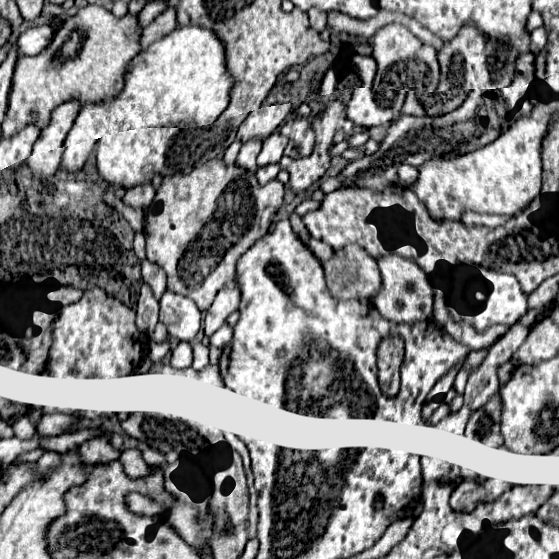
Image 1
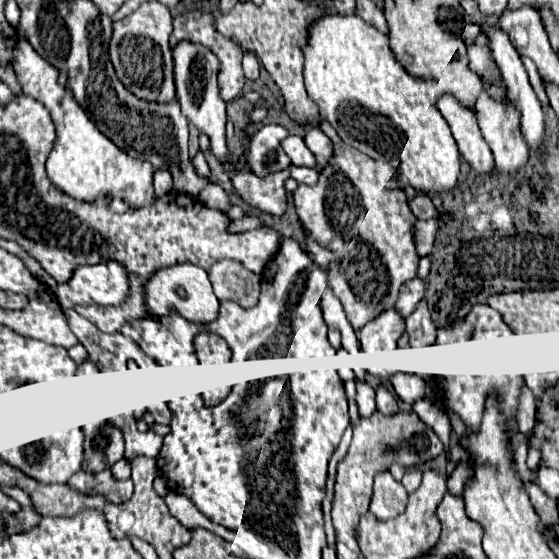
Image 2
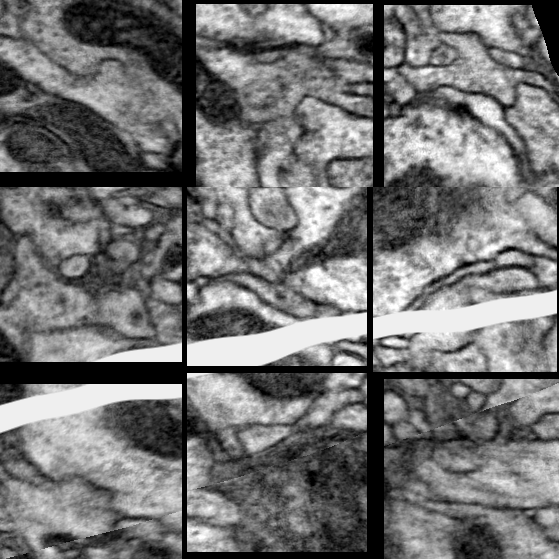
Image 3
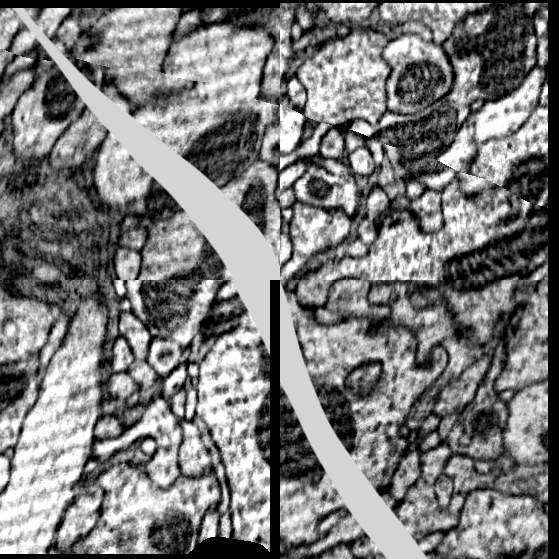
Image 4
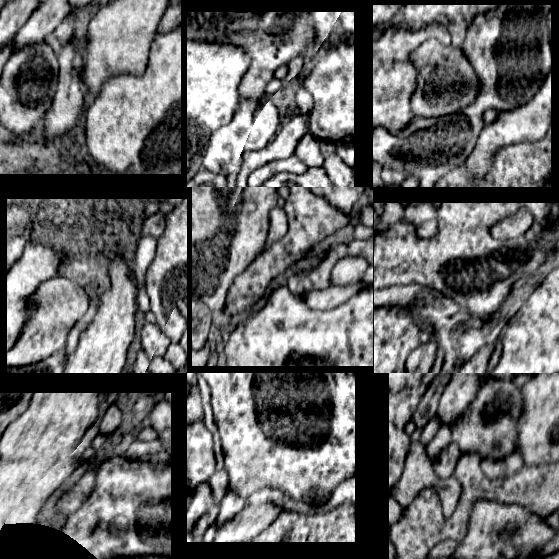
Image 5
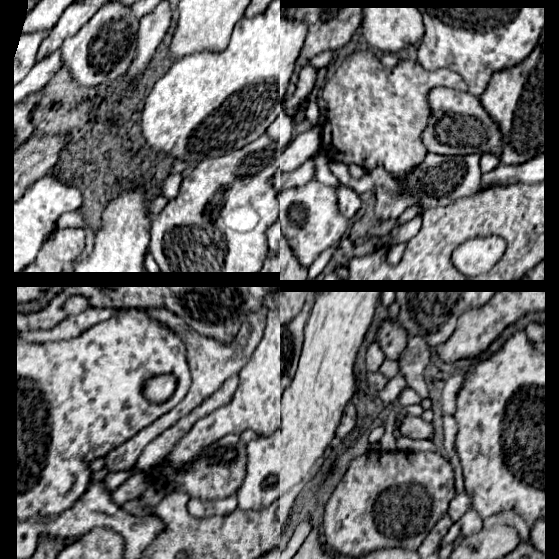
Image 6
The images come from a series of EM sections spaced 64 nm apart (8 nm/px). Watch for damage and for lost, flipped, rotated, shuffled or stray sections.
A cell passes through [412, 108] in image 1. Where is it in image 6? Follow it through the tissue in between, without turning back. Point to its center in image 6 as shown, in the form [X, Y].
[461, 127]

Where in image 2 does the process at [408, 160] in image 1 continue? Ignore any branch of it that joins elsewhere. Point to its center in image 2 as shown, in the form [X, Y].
[73, 35]

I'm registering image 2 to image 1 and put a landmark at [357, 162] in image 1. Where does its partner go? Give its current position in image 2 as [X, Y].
[208, 174]

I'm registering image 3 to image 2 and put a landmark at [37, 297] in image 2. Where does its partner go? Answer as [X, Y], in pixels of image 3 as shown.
[257, 30]

